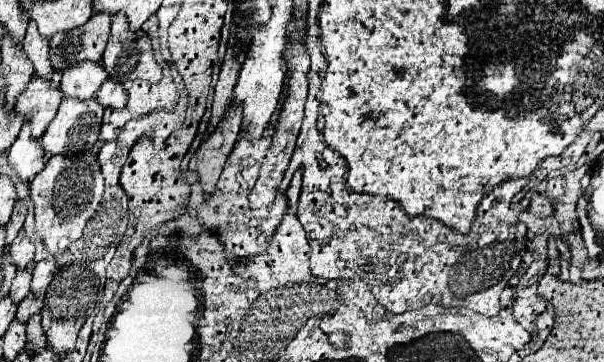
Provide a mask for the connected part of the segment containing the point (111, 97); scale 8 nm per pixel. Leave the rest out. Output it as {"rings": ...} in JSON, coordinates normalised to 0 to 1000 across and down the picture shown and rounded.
{"rings":[[[177,218],[167,246],[161,251],[161,273],[171,296],[184,296],[184,301],[200,301],[207,296],[214,262],[210,251],[200,240],[200,229],[190,229],[187,218]]]}

